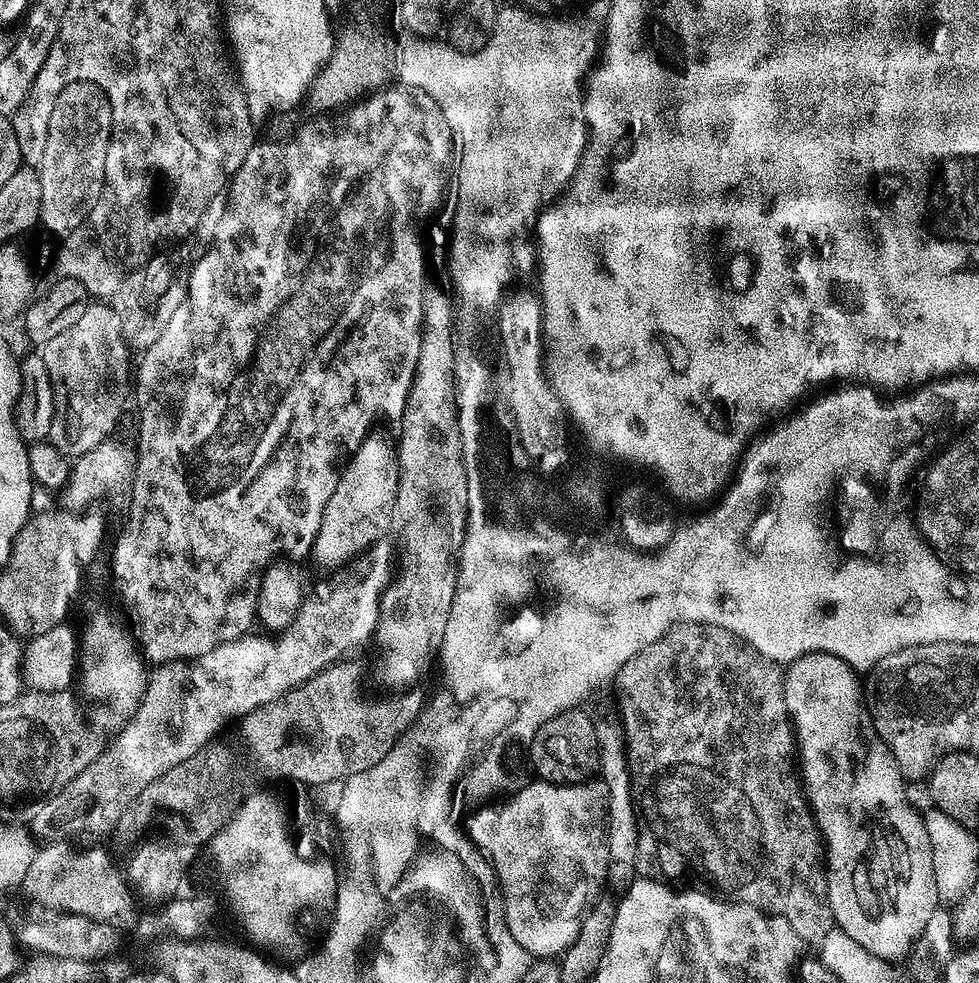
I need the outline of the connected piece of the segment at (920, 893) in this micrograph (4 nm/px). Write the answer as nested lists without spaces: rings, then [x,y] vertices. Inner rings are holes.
[[[824,653],[801,657],[786,668],[786,706],[796,733],[804,795],[812,805],[820,835],[826,841],[828,897],[836,927],[850,934],[858,946],[866,946],[877,961],[901,961],[925,935],[942,897],[924,817],[904,798],[906,781],[900,775],[896,759],[872,729],[872,721],[862,703],[862,684],[856,679],[857,673],[836,657]]]

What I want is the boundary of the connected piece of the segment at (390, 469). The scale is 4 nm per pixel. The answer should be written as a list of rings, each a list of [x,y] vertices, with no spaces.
[[[367,439],[341,473],[338,486],[326,504],[322,526],[315,538],[313,559],[320,564],[339,566],[367,550],[381,534],[389,520],[391,522],[396,504],[399,481],[394,454],[388,447],[378,446],[373,439]]]

